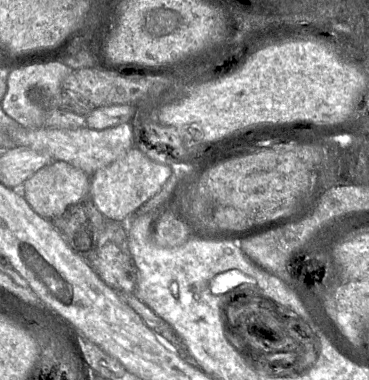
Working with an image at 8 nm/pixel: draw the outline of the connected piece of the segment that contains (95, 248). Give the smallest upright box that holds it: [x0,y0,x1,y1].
[52,199,138,294]

